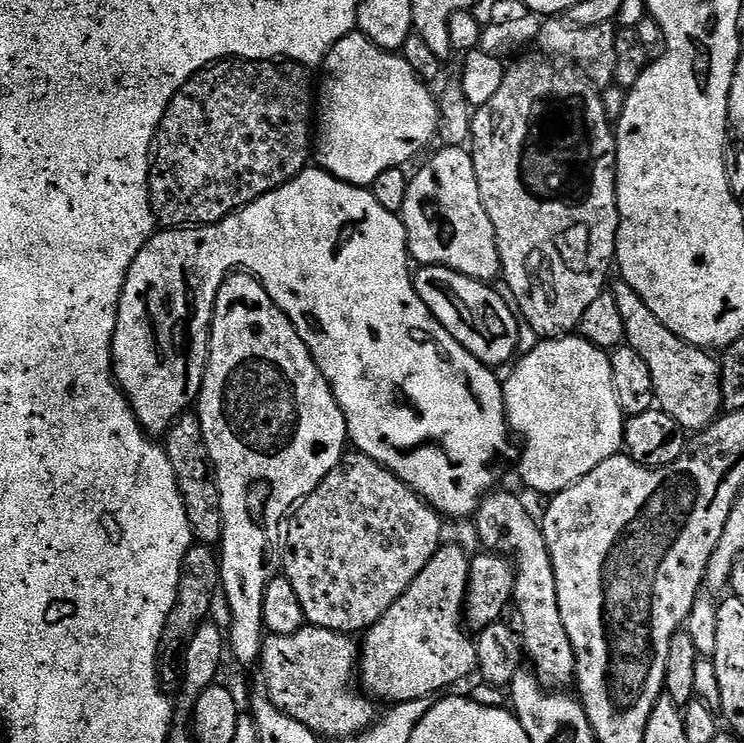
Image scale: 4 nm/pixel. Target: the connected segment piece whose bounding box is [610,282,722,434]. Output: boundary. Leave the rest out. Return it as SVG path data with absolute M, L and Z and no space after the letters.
M614 284L610 291L618 302L618 311L622 313L622 326L626 326L624 339L650 370L655 403L660 411L670 414L670 418L674 418L674 422L678 422L685 433L703 432L722 412L719 359L711 351L687 344L678 334L666 330L666 326L654 318L654 310L650 310L650 306L638 298L629 284Z

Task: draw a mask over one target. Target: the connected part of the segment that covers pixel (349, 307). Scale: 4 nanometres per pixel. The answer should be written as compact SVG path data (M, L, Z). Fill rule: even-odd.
M309 167L282 187L275 188L270 194L262 194L262 198L258 198L253 204L240 208L216 224L204 224L201 228L169 228L157 231L148 239L146 246L142 246L138 258L134 258L124 279L124 289L120 295L120 309L116 315L116 329L112 339L112 375L128 397L128 404L140 420L144 431L149 434L167 433L172 427L172 421L185 415L191 409L188 407L191 404L193 407L200 399L202 382L205 374L208 373L210 325L218 290L227 276L237 270L243 270L259 280L270 294L272 301L279 306L280 311L286 314L286 318L290 318L294 330L298 330L298 338L306 342L318 370L326 378L346 418L351 447L357 452L374 458L374 462L386 466L386 470L402 478L402 482L406 482L406 486L410 486L422 496L431 508L435 508L440 513L441 517L451 518L456 522L475 517L484 497L497 487L496 463L499 462L500 456L506 455L512 448L511 442L508 441L508 436L510 437L508 416L504 412L504 385L501 377L496 377L492 373L495 371L489 365L474 358L474 354L470 354L470 350L463 348L444 329L442 322L438 322L438 318L430 314L426 302L418 298L414 272L411 267L408 269L408 264L410 265L408 235L404 221L397 213L385 210L367 187L348 184L345 180L339 180L319 167Z

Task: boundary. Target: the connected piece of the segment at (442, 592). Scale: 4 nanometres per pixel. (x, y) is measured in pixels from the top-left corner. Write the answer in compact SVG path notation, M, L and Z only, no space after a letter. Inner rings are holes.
M445 543L426 562L426 570L414 578L406 594L386 610L374 627L363 633L362 688L369 697L392 704L427 700L455 689L452 688L455 684L477 671L476 641L471 635L468 637L466 627L471 570L469 553L456 544Z

